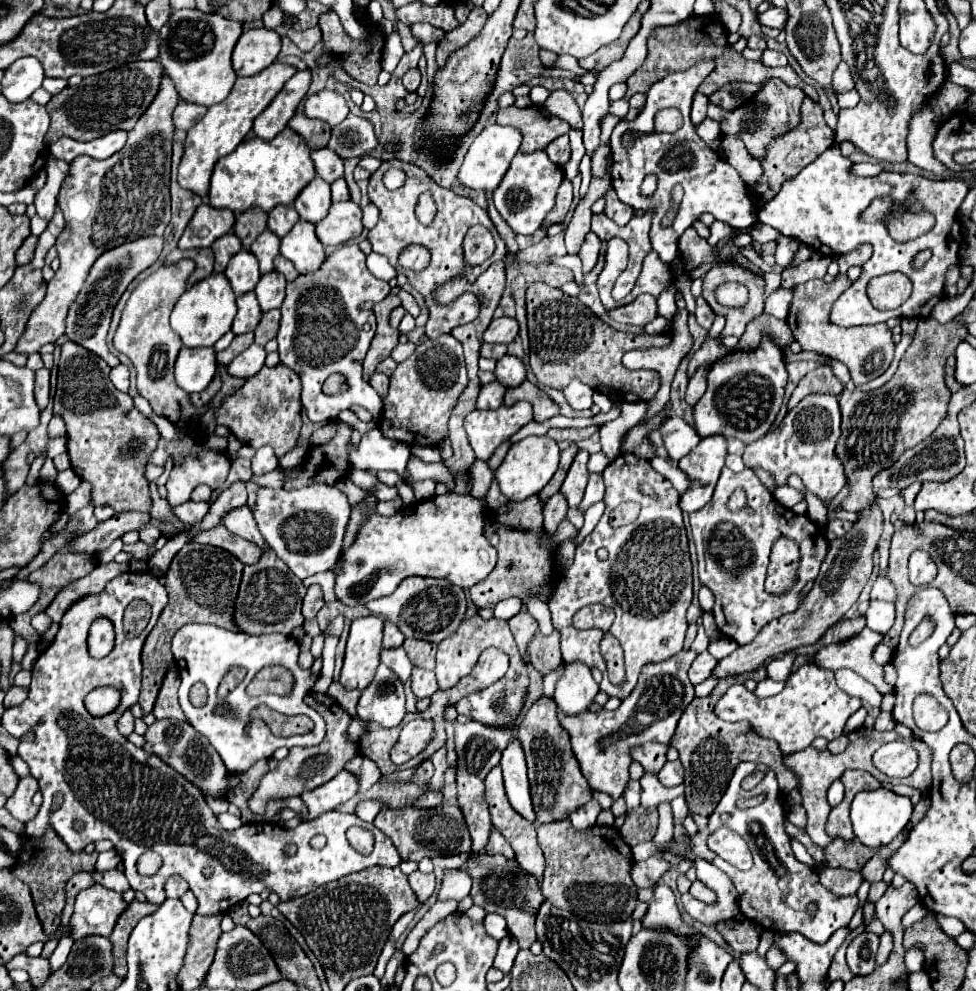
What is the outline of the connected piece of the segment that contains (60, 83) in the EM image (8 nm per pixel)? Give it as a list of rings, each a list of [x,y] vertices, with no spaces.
[[[45,79],[43,81],[43,89],[49,91],[51,95],[61,93],[65,87],[67,87],[67,79]]]

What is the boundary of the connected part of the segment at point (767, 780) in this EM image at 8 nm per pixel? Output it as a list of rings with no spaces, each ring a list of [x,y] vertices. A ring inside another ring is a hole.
[[[741,763],[741,765],[737,765],[725,795],[717,803],[717,809],[709,815],[707,827],[697,831],[697,835],[691,835],[687,845],[683,845],[679,841],[669,841],[669,843],[661,845],[659,851],[673,853],[673,855],[677,855],[681,859],[687,859],[687,861],[695,861],[695,859],[701,857],[701,859],[717,865],[719,869],[723,869],[729,875],[729,879],[733,881],[735,889],[739,891],[739,909],[741,909],[741,913],[747,919],[759,923],[763,929],[779,931],[779,933],[801,933],[809,941],[825,943],[837,929],[849,925],[853,913],[859,907],[859,899],[857,899],[857,895],[853,895],[853,897],[837,897],[837,895],[833,895],[831,891],[827,891],[819,883],[817,871],[813,871],[811,867],[807,867],[807,865],[803,865],[803,863],[799,863],[795,859],[795,855],[791,851],[789,835],[785,833],[785,821],[787,821],[787,807],[785,807],[783,799],[779,797],[775,773],[765,765]],[[755,771],[765,773],[765,777],[761,779],[761,783],[755,789],[745,791],[741,787],[741,781],[745,777],[749,777],[751,773],[755,773]],[[759,793],[765,795],[765,801],[761,805],[751,807],[751,809],[737,809],[735,807],[737,799],[741,799],[741,797],[757,797]],[[721,811],[729,813],[729,819],[725,821],[725,827],[737,831],[747,841],[747,845],[749,845],[749,849],[753,853],[755,863],[753,863],[753,867],[749,871],[739,871],[739,869],[731,867],[729,863],[719,859],[713,851],[709,851],[707,845],[705,845],[709,833],[713,833],[717,827],[723,825],[723,819],[719,819]],[[809,903],[817,905],[817,911],[813,915],[809,915],[809,911],[807,911]],[[805,915],[813,917],[813,919],[805,921]],[[803,927],[807,927],[807,931]]]

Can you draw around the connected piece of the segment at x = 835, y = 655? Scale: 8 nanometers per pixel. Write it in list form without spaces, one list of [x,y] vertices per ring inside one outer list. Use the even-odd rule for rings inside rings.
[[[865,627],[861,633],[857,633],[855,637],[849,637],[847,641],[831,643],[831,645],[823,647],[815,655],[815,663],[821,667],[827,667],[831,671],[847,667],[863,676],[882,695],[885,695],[892,692],[893,687],[885,683],[883,668],[873,660],[873,651],[881,639],[883,639],[883,635],[873,633],[869,627]]]

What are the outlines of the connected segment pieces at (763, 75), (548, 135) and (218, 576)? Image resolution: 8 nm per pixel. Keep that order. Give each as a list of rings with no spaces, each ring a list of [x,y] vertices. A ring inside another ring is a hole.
[[[713,15],[713,17],[703,17],[703,19],[689,19],[689,23],[681,23],[681,25],[673,25],[673,27],[657,27],[649,35],[649,39],[647,39],[647,59],[645,59],[645,63],[641,65],[641,69],[637,69],[629,77],[629,81],[627,81],[627,87],[629,89],[627,89],[623,98],[611,102],[609,113],[623,118],[629,111],[629,98],[633,93],[647,93],[649,87],[655,81],[661,81],[669,73],[685,71],[691,65],[695,65],[699,61],[705,61],[705,59],[713,59],[715,61],[713,85],[707,85],[707,95],[711,95],[713,91],[717,91],[719,87],[723,87],[729,81],[749,81],[749,83],[759,83],[761,85],[761,83],[765,83],[769,79],[781,79],[781,81],[785,81],[785,85],[803,89],[811,101],[815,101],[815,103],[819,101],[817,91],[813,87],[809,87],[805,81],[801,81],[799,75],[789,65],[787,67],[779,67],[779,69],[765,69],[763,65],[759,65],[755,61],[747,61],[741,53],[733,51],[731,45],[727,43],[727,31],[725,31],[725,27],[721,25],[719,17]],[[697,21],[701,21],[705,25],[699,25]],[[709,21],[717,21],[717,33],[709,33],[709,27],[707,27]]]
[[[511,105],[507,109],[501,109],[497,113],[497,125],[511,125],[519,129],[523,135],[520,151],[525,153],[545,149],[553,139],[569,133],[571,129],[569,123],[549,115],[539,105],[529,105],[525,109]]]
[[[185,543],[181,551],[171,561],[171,567],[165,575],[167,581],[167,593],[169,603],[159,615],[157,625],[147,635],[141,663],[143,663],[143,689],[139,697],[139,705],[145,713],[153,711],[153,703],[157,699],[157,693],[161,689],[161,681],[165,679],[165,673],[175,665],[173,653],[171,653],[171,639],[173,635],[187,623],[209,623],[217,627],[225,627],[229,631],[239,631],[233,621],[233,605],[235,597],[239,593],[239,583],[243,575],[243,563],[237,561],[233,555],[229,555],[223,549],[217,549],[213,545],[197,545],[197,543]]]

